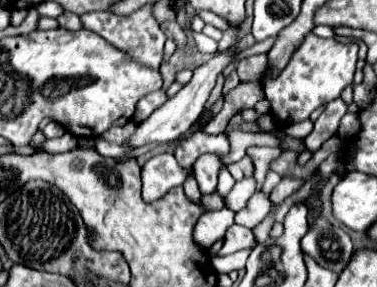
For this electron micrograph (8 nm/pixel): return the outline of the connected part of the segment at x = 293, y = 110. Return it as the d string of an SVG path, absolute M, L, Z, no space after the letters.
M311 31L309 35L305 35L305 41L299 43L297 51L291 55L287 67L281 69L279 75L267 75L267 79L263 81L265 99L269 99L271 103L271 115L279 123L297 123L309 119L309 115L317 107L337 99L341 91L353 83L355 63L357 63L355 43L323 39Z

